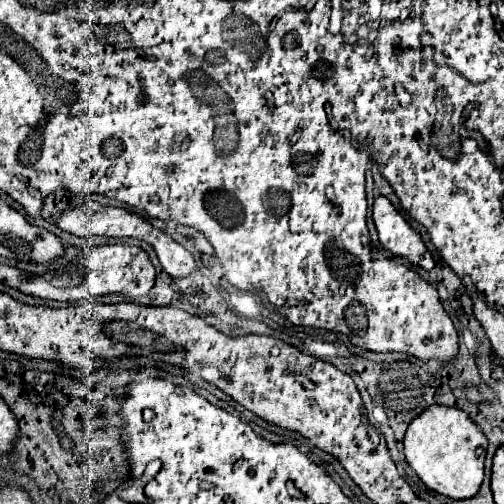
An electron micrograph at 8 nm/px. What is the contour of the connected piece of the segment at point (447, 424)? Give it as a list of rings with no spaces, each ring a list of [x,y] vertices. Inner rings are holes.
[[[432,405],[422,415],[418,415],[410,423],[404,437],[408,465],[428,489],[452,499],[470,499],[478,493],[484,481],[486,447],[488,439],[484,431],[462,409],[444,405]]]

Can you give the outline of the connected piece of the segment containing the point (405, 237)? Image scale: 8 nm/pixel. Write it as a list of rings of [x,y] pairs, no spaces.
[[[378,197],[374,201],[374,225],[384,249],[410,259],[414,265],[426,271],[436,265],[432,253],[422,241],[422,235],[412,229],[412,225],[394,209],[394,205],[386,197]]]

